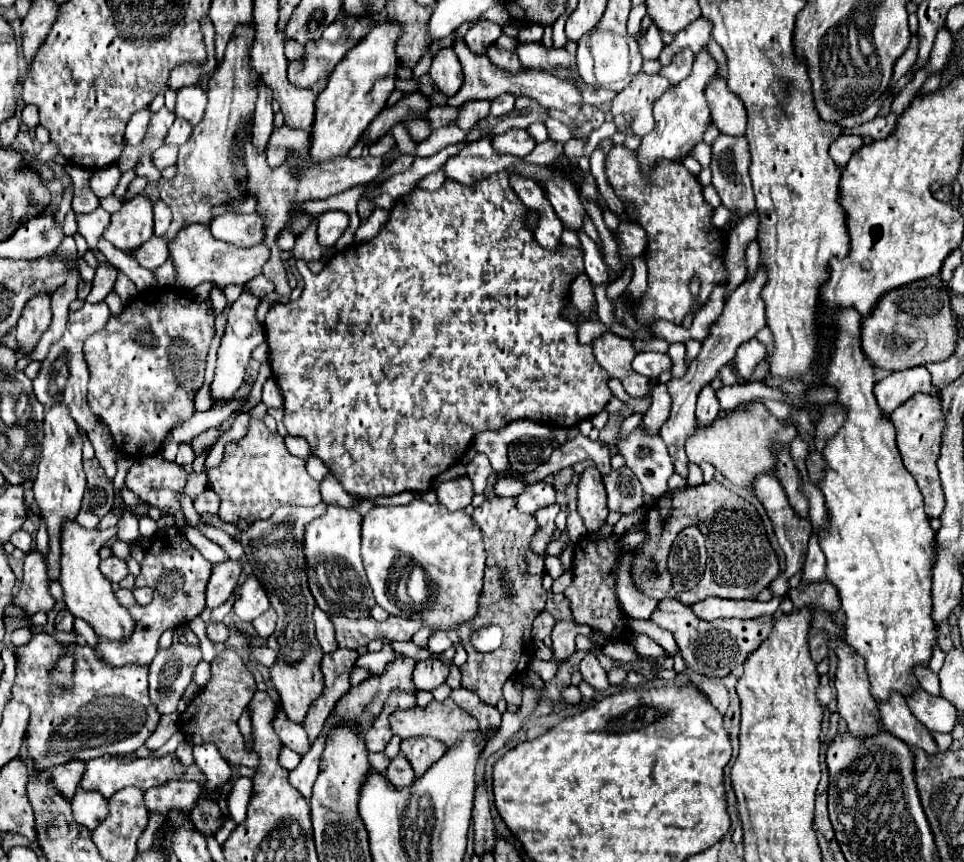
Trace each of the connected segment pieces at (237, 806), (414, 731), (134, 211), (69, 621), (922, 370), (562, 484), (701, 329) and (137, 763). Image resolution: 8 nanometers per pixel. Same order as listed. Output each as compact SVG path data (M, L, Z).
M239 778L233 784L231 796L229 796L229 814L237 825L241 824L246 818L249 798L251 798L251 780Z
M451 698L445 702L433 700L425 710L413 708L391 714L391 730L399 738L431 736L447 748L451 748L463 732L477 732L477 728L477 720L463 712Z
M137 194L123 200L121 210L111 214L111 224L103 236L119 250L131 252L153 236L153 210L151 200L145 194Z
M61 610L57 616L57 628L71 632L73 630L73 614L69 610Z
M925 366L893 372L881 382L877 382L873 392L875 392L879 408L883 408L885 414L891 414L897 406L907 402L915 392L937 394L937 390L931 386L931 378Z
M563 468L563 470L559 470L559 472L555 472L553 474L555 476L555 490L557 492L565 492L565 488L571 484L571 478L573 478L573 470L571 468Z
M717 286L711 294L711 300L707 302L705 308L701 308L695 318L693 318L693 326L689 328L691 330L691 338L695 340L705 340L705 336L709 334L709 328L711 328L711 322L715 324L715 320L721 316L723 312L723 292L725 292L725 286Z
M135 754L99 756L99 758L93 758L93 760L89 760L85 764L85 772L83 772L83 778L81 778L79 786L81 788L87 788L87 790L97 790L97 792L101 792L107 798L107 796L113 796L119 788L135 786L135 788L147 790L147 788L153 788L153 786L161 786L161 784L165 784L171 778L195 780L195 782L203 784L203 774L195 768L195 764L189 766L189 768L185 768L185 774L183 776L177 776L175 770L171 768L171 756L173 754L167 754L163 758L137 758Z

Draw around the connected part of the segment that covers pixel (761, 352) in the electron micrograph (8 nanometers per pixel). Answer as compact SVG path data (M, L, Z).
M751 338L747 344L741 344L741 346L739 346L739 352L735 354L733 366L735 366L735 370L741 374L741 378L747 382L747 380L753 376L755 366L757 366L763 358L765 358L765 346L763 346L757 338Z

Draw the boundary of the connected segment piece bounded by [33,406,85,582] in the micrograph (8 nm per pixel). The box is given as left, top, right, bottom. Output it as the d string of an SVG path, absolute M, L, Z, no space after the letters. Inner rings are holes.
M63 406L49 408L45 414L45 440L43 440L43 452L39 460L39 474L33 482L35 502L39 506L41 520L47 526L49 532L49 554L47 554L47 578L49 582L59 582L61 572L61 530L67 522L73 522L81 508L81 498L85 492L85 472L81 464L81 436L77 430L75 420L71 420L71 414Z

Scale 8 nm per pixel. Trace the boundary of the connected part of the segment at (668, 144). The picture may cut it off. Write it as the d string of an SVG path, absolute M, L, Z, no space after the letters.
M707 50L699 52L693 62L691 76L683 80L679 86L675 84L671 90L667 90L659 100L653 104L653 116L655 116L655 128L647 136L641 138L641 146L637 148L637 160L639 160L639 170L647 178L649 172L653 170L651 166L657 164L657 160L669 160L669 162L681 162L683 158L689 156L693 146L703 140L703 134L711 122L709 118L709 108L705 100L705 84L717 76L717 62L711 58Z

